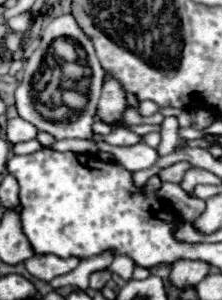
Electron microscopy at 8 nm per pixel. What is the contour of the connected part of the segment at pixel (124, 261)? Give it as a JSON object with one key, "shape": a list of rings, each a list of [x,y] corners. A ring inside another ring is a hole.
{"shape":[[[116,255],[116,259],[112,261],[110,269],[112,273],[124,277],[124,279],[130,279],[132,277],[132,271],[134,271],[136,265],[132,265],[132,259],[130,257],[124,257],[124,255]]]}

